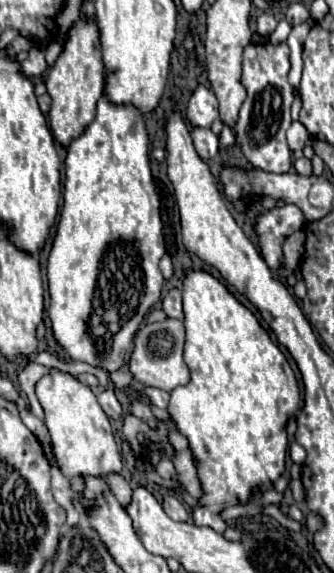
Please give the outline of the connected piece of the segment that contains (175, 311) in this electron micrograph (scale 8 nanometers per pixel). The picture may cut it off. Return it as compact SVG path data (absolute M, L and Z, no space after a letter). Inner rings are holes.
M171 288L165 296L163 296L163 312L171 318L181 320L183 318L183 306L181 306L181 290Z

